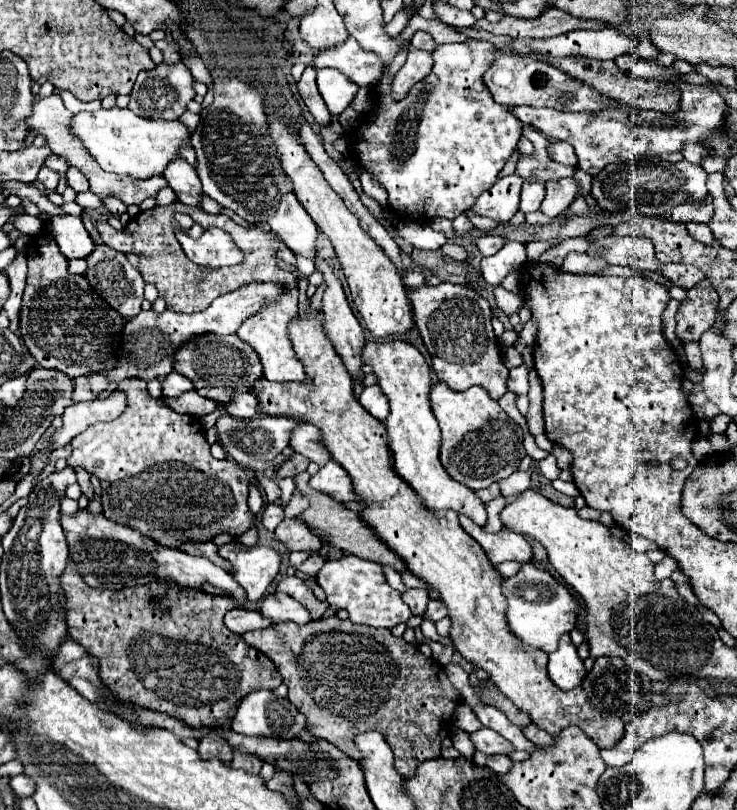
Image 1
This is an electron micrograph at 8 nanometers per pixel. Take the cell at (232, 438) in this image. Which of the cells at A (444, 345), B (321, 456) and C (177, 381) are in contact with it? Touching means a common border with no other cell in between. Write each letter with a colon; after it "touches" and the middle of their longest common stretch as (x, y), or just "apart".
A: apart
B: touches (291, 432)
C: apart

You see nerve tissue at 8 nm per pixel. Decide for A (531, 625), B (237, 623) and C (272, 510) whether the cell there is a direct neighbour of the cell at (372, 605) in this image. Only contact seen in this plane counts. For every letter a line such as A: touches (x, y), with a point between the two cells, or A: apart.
A: apart
B: apart
C: apart

